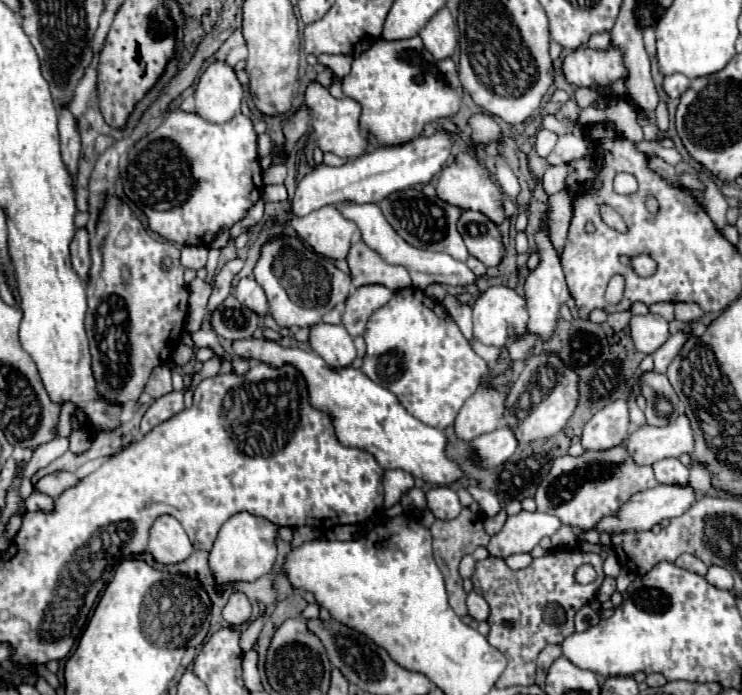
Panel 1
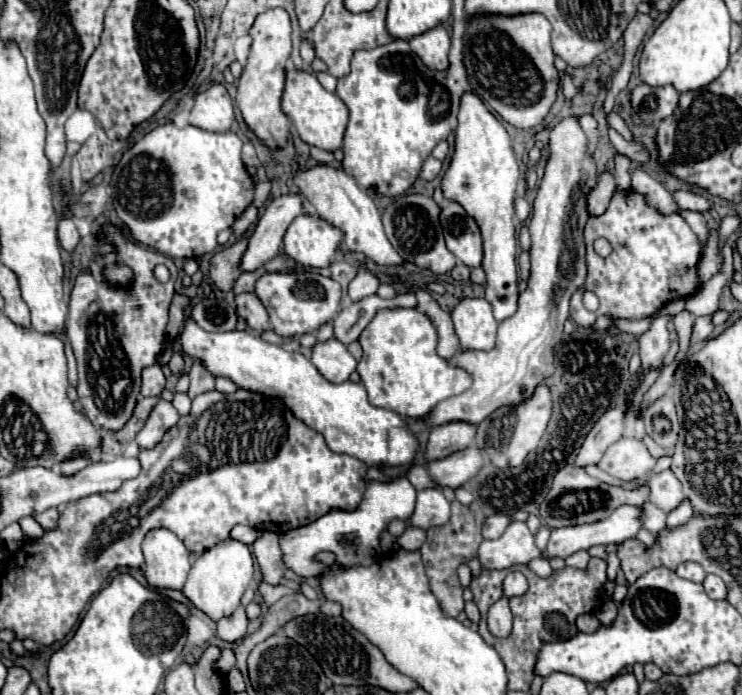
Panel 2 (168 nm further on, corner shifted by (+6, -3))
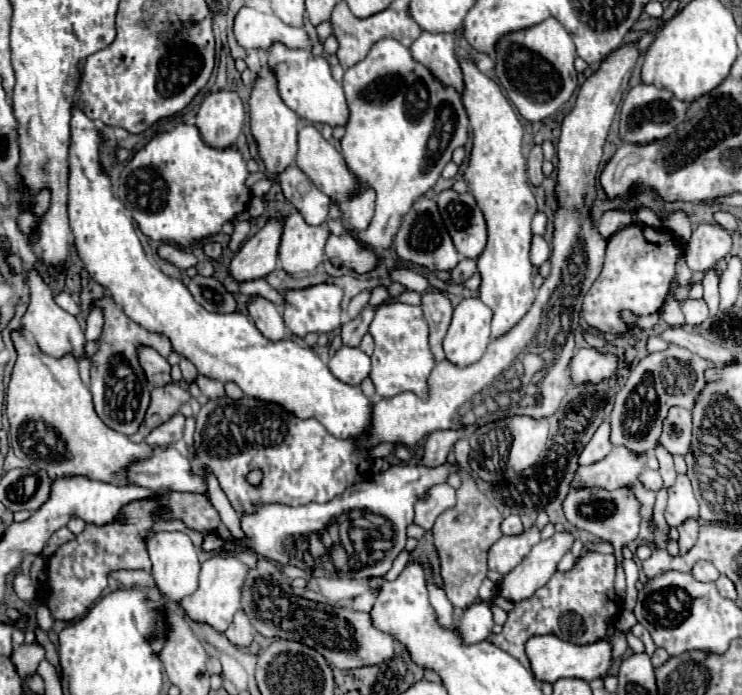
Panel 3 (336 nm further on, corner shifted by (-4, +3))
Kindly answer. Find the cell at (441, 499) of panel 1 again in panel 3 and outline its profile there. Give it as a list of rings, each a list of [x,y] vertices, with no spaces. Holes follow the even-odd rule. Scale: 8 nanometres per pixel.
[[[447,483],[433,485],[423,499],[415,503],[415,523],[423,529],[431,529],[435,519],[455,505],[455,489]]]

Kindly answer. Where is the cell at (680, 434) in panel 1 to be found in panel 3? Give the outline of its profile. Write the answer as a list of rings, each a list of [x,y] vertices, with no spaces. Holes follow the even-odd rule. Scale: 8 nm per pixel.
[[[615,447],[605,459],[587,465],[587,467],[579,467],[575,471],[575,477],[571,481],[571,489],[581,489],[583,485],[587,485],[587,489],[619,489],[619,487],[627,487],[631,485],[637,475],[643,471],[645,467],[645,459],[643,457],[635,457],[631,455],[625,447]]]

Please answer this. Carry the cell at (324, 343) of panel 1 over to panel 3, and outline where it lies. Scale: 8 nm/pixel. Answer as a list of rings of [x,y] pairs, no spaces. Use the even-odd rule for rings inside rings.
[[[343,345],[329,359],[329,369],[339,381],[343,381],[347,385],[361,385],[361,381],[369,377],[371,361],[361,349]]]

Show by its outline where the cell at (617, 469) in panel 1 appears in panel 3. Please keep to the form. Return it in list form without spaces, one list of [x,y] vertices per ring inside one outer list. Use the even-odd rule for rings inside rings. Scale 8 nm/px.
[[[621,487],[615,491],[573,489],[573,491],[569,491],[567,499],[563,501],[563,511],[571,525],[575,525],[577,529],[589,531],[591,535],[599,537],[601,541],[609,541],[617,551],[637,537],[639,525],[641,525],[639,501],[633,497],[629,487]]]

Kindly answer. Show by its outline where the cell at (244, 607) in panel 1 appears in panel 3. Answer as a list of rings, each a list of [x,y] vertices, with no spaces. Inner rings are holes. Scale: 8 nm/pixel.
[[[237,611],[233,623],[231,623],[229,629],[225,631],[225,637],[227,637],[233,645],[237,645],[237,647],[249,647],[251,641],[253,641],[253,633],[255,633],[255,631],[253,631],[247,615],[245,615],[243,611]]]

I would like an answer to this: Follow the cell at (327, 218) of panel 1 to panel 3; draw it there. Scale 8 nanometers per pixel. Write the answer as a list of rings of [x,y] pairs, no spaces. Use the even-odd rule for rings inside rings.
[[[293,211],[283,219],[283,237],[279,243],[279,263],[287,273],[313,271],[323,261],[323,249],[329,231],[323,225],[307,225]]]

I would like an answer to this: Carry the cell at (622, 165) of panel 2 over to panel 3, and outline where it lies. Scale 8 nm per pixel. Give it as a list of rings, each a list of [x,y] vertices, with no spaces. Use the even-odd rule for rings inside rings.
[[[640,208],[636,213],[637,222],[644,226],[650,226],[656,229],[662,228],[661,220],[647,208]]]

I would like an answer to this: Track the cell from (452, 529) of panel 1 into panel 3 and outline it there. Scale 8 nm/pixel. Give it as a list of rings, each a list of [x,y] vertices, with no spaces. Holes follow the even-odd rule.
[[[459,467],[461,487],[457,489],[455,507],[441,513],[433,525],[435,547],[439,551],[441,575],[445,579],[445,593],[455,607],[469,607],[477,599],[481,581],[487,575],[487,551],[503,535],[501,533],[501,513],[495,505],[475,487],[475,477]]]

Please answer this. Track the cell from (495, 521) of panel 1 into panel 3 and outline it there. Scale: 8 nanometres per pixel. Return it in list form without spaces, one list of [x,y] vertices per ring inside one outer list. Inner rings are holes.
[[[509,515],[507,519],[503,519],[503,525],[501,525],[503,533],[505,535],[515,535],[515,533],[523,533],[523,523],[519,519],[519,515]]]

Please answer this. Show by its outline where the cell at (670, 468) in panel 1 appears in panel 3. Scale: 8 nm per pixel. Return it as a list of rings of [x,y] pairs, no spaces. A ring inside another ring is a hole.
[[[677,475],[675,485],[669,489],[665,519],[671,527],[679,527],[687,519],[699,519],[699,503],[687,475]]]

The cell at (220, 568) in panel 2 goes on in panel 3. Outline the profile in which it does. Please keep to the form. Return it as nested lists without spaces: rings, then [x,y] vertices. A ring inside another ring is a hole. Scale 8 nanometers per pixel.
[[[213,555],[207,561],[203,561],[201,573],[199,573],[199,587],[193,595],[189,595],[181,601],[181,609],[187,613],[187,617],[191,621],[205,623],[205,625],[213,627],[215,631],[223,633],[229,627],[229,623],[233,621],[233,615],[241,609],[241,587],[243,587],[245,577],[247,577],[245,563],[241,563],[239,559],[233,559],[233,557],[223,559],[219,555]]]

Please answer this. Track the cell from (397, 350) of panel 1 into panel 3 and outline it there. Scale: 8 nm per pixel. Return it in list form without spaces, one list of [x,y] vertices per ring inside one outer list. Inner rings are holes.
[[[383,303],[377,307],[375,319],[369,327],[369,333],[375,339],[375,353],[371,355],[371,381],[379,397],[395,397],[403,391],[411,391],[419,397],[427,393],[427,377],[435,367],[431,351],[429,351],[429,327],[423,317],[421,307],[413,307],[407,303]]]

